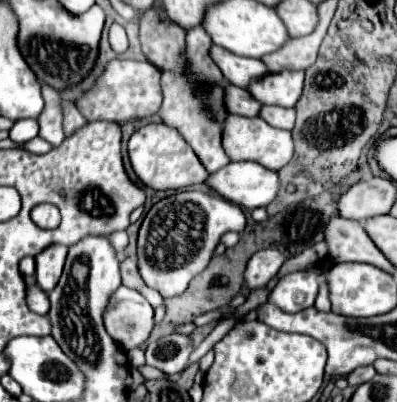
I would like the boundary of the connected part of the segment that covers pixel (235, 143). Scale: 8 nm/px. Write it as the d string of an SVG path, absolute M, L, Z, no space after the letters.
M230 114L230 118L226 118L226 122L224 122L222 146L224 146L226 154L230 156L230 160L234 160L234 162L238 162L238 160L254 160L254 162L260 162L268 170L280 170L294 156L292 134L288 130L272 128L270 124L266 124L258 116L256 118L246 118L246 116L232 116Z

